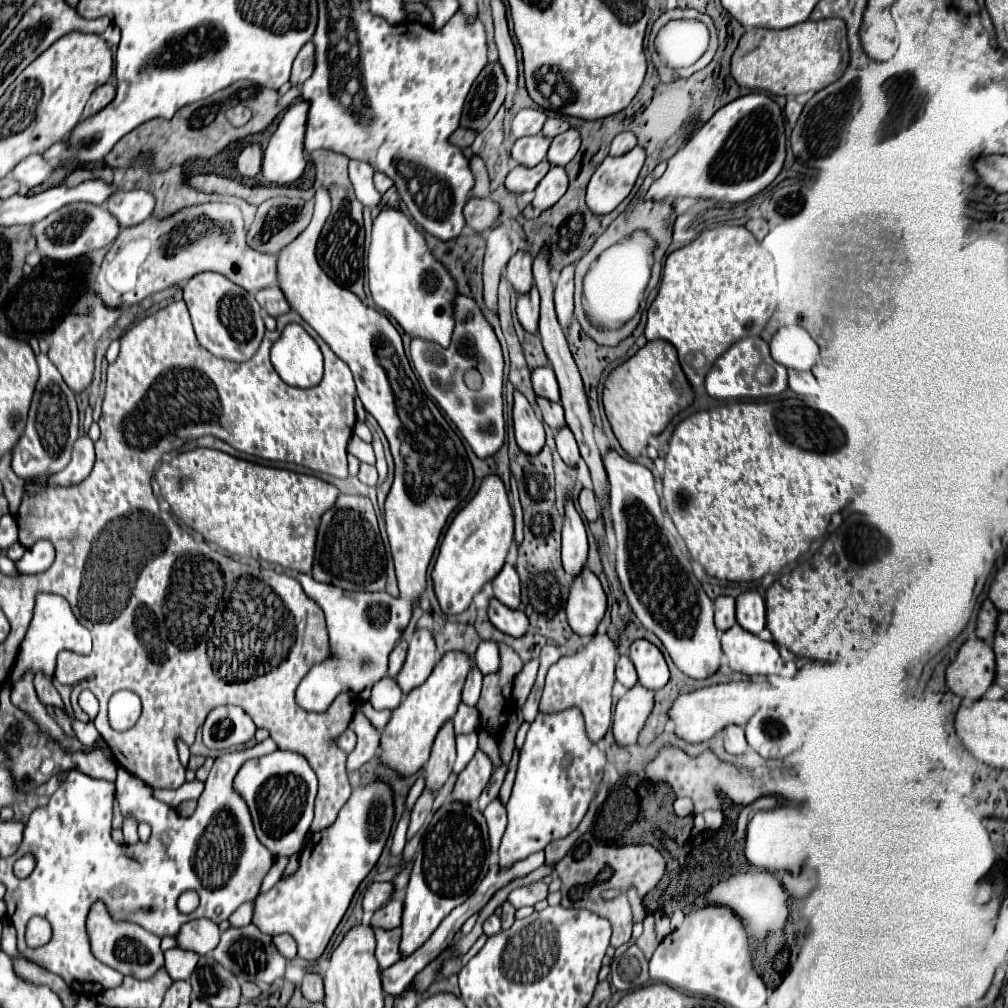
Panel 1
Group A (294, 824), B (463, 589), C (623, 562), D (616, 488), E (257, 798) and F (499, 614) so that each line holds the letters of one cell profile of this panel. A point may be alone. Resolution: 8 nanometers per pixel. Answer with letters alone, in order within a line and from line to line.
A E
B
C D
F

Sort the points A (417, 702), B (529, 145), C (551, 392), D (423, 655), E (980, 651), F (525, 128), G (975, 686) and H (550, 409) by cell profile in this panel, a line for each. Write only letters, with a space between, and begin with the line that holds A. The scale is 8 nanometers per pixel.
A
B
C
D
E G
F
H

